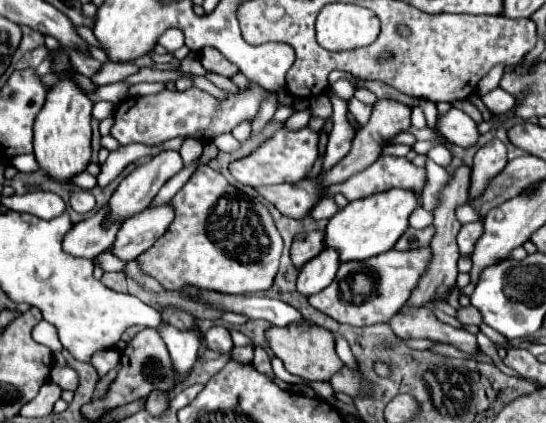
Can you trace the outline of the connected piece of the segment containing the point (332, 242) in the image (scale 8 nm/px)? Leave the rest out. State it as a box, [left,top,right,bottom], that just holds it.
[325,190,419,262]

